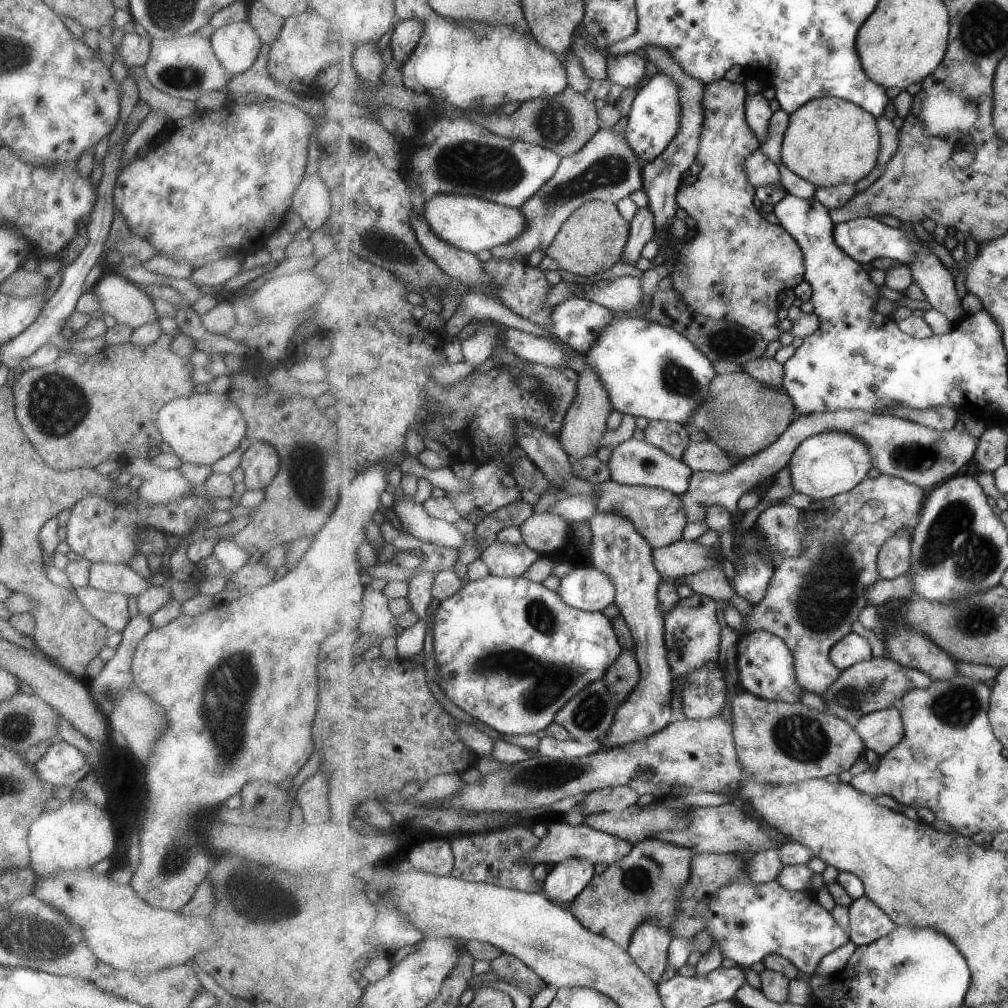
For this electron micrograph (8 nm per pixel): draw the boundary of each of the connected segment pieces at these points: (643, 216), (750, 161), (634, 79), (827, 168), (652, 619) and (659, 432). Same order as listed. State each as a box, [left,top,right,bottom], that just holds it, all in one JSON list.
[[621,205,656,266],[744,149,782,187],[608,52,645,86],[781,97,881,188],[590,511,675,751],[645,421,691,460]]

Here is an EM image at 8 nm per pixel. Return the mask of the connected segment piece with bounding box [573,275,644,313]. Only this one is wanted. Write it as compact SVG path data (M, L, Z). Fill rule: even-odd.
M625 275L614 277L613 282L605 286L601 285L601 282L597 283L599 283L599 288L573 297L587 297L617 312L628 313L637 309L643 310L641 306L644 303L644 292L641 278Z

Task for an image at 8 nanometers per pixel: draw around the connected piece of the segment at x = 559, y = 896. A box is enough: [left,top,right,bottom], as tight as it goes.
[544,859,595,907]

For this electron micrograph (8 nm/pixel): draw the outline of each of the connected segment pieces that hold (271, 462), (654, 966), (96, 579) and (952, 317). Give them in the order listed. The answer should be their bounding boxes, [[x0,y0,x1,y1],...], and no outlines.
[[238,442,279,490],[628,920,673,983],[87,563,154,595],[910,245,966,326]]

